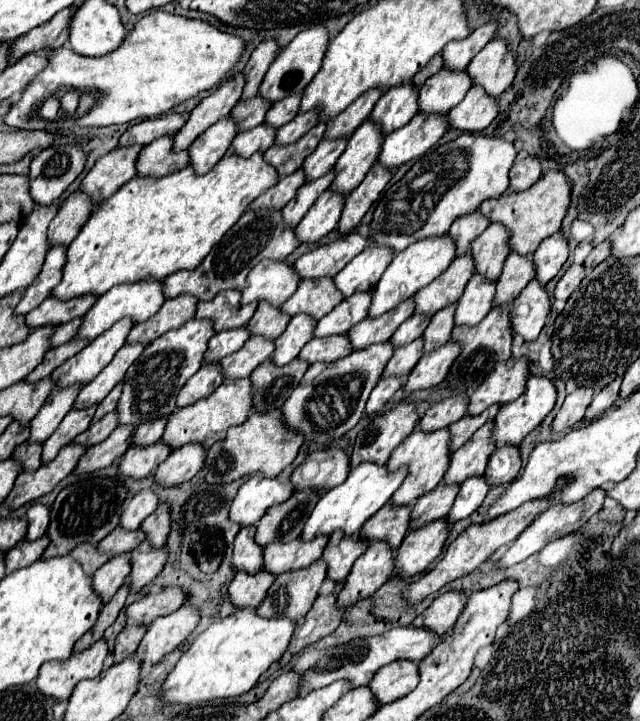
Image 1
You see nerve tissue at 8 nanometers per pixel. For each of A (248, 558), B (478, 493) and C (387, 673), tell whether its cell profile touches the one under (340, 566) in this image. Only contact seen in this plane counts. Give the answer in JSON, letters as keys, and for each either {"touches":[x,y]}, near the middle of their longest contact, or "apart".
{"A":"apart","B":"apart","C":"apart"}

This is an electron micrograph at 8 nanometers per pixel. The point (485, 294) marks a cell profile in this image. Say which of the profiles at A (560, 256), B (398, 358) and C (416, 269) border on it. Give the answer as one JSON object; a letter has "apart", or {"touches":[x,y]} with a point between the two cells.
{"A":"apart","B":"apart","C":"apart"}

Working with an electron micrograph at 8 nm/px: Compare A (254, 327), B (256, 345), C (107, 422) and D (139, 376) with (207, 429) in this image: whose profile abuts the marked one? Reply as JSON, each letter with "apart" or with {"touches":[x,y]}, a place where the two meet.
{"A":"apart","B":{"touches":[236,379]},"C":"apart","D":{"touches":[170,412]}}

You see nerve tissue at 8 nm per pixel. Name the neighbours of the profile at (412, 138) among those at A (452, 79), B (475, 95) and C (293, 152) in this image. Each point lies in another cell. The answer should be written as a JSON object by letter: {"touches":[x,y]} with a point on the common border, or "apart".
{"A":{"touches":[431,114]},"B":{"touches":[445,122]},"C":"apart"}

